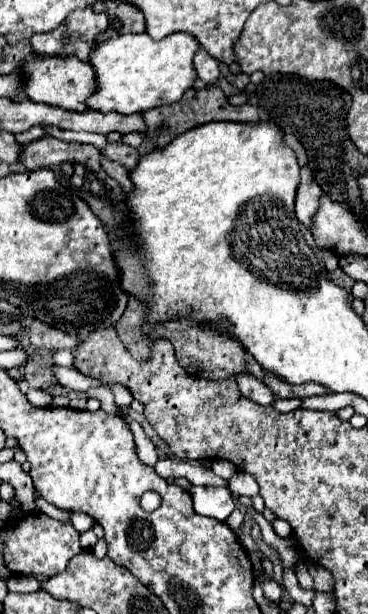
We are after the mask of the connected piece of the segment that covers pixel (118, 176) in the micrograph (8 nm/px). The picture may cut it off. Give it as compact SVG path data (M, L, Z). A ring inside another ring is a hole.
M102 158L102 166L106 168L106 172L108 172L114 180L120 182L120 186L124 188L124 192L132 192L132 190L134 190L134 184L132 184L132 180L130 180L130 176L128 176L128 170L126 170L124 166L120 166L120 164L116 164L116 162L108 160L108 158Z

